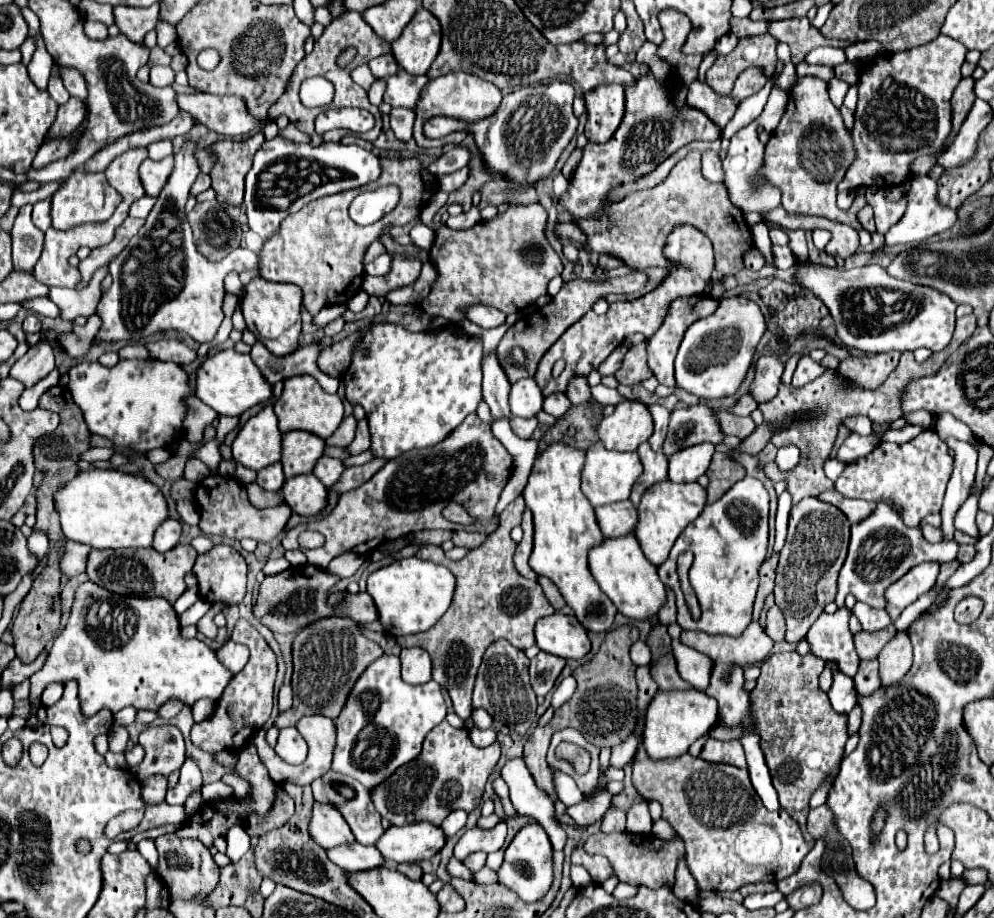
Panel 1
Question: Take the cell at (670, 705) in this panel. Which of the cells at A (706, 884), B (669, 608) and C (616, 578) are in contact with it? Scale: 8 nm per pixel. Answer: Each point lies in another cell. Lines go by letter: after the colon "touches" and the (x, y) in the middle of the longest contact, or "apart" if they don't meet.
A: touches (662, 758)
B: apart
C: apart

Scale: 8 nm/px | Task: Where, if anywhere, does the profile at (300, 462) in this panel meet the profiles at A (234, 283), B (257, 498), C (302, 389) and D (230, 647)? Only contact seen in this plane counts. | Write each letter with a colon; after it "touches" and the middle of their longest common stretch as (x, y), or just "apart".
A: apart
B: apart
C: touches (306, 430)
D: apart

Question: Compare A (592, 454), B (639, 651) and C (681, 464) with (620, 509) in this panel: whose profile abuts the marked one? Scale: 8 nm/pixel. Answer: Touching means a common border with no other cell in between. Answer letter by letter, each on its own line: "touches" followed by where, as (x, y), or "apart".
A: touches (610, 502)
B: apart
C: apart

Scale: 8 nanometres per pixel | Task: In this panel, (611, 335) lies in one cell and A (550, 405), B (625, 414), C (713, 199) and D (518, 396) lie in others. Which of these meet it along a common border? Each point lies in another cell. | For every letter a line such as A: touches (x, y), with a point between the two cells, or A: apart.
A: touches (554, 392)
B: apart
C: touches (695, 228)
D: touches (539, 387)

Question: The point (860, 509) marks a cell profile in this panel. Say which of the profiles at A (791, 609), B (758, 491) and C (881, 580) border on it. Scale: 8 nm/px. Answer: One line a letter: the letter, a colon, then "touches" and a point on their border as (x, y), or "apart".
A: touches (837, 508)
B: apart
C: touches (866, 516)

